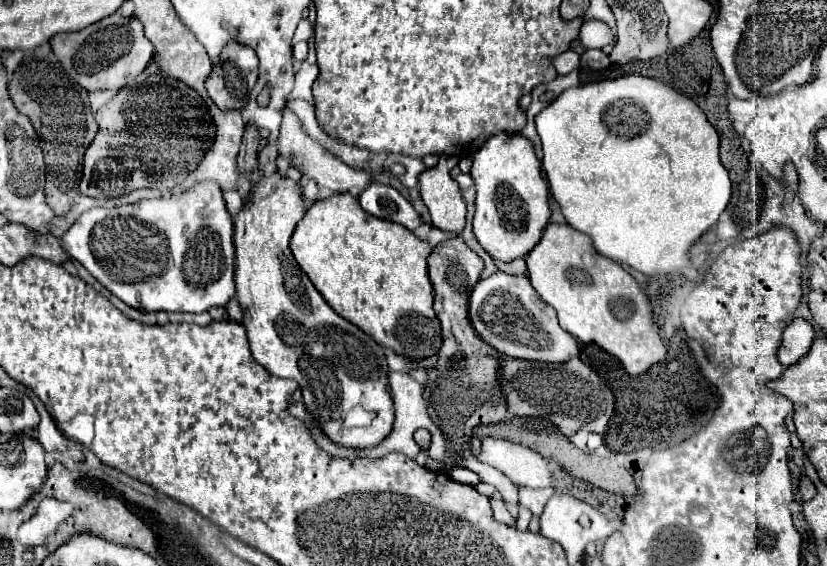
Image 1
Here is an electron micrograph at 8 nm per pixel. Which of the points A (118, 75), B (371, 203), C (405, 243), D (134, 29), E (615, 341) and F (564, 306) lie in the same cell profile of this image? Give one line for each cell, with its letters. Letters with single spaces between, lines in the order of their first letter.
A D
B
C
E F

